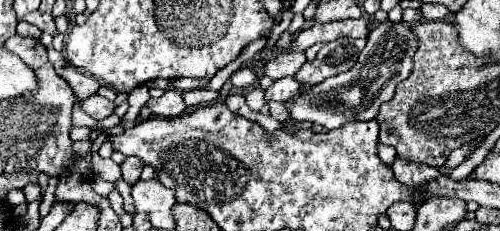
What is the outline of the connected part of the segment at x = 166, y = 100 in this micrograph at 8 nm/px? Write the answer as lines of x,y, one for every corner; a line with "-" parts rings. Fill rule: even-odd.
166,89
162,97
158,99
148,99
146,107
152,111
152,115
156,117
178,117
180,113
184,113
186,105
182,101
182,95
178,91
172,91
172,89

